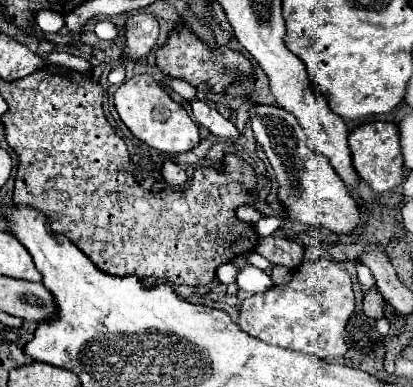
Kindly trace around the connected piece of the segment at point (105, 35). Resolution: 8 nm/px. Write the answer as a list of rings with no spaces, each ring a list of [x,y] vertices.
[[[108,19],[98,21],[96,27],[94,27],[94,33],[96,33],[98,39],[104,39],[104,41],[114,41],[114,39],[118,37],[118,29],[116,29],[116,25],[114,25],[112,21],[108,21]]]

